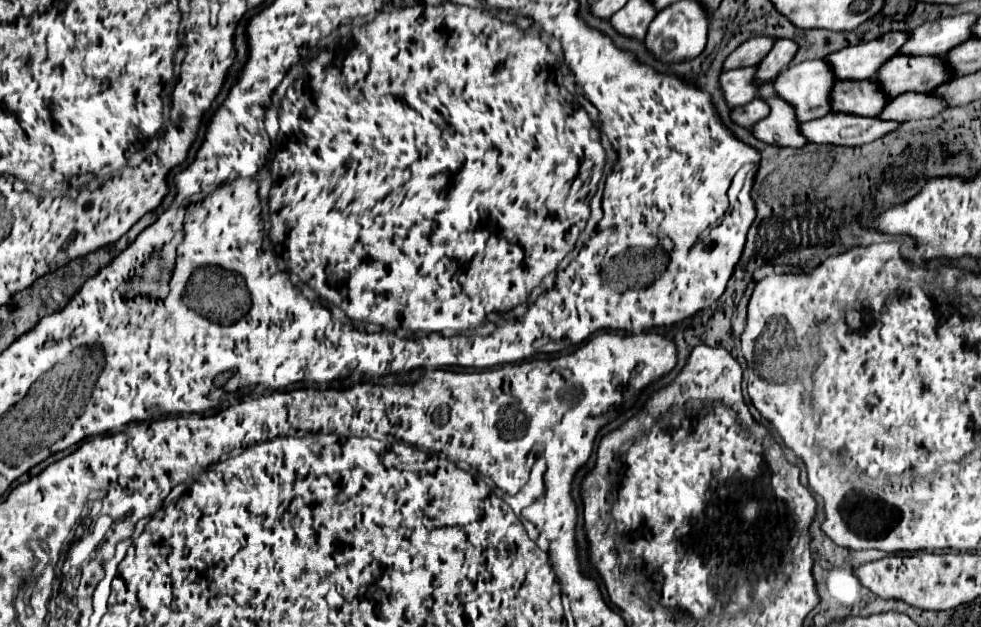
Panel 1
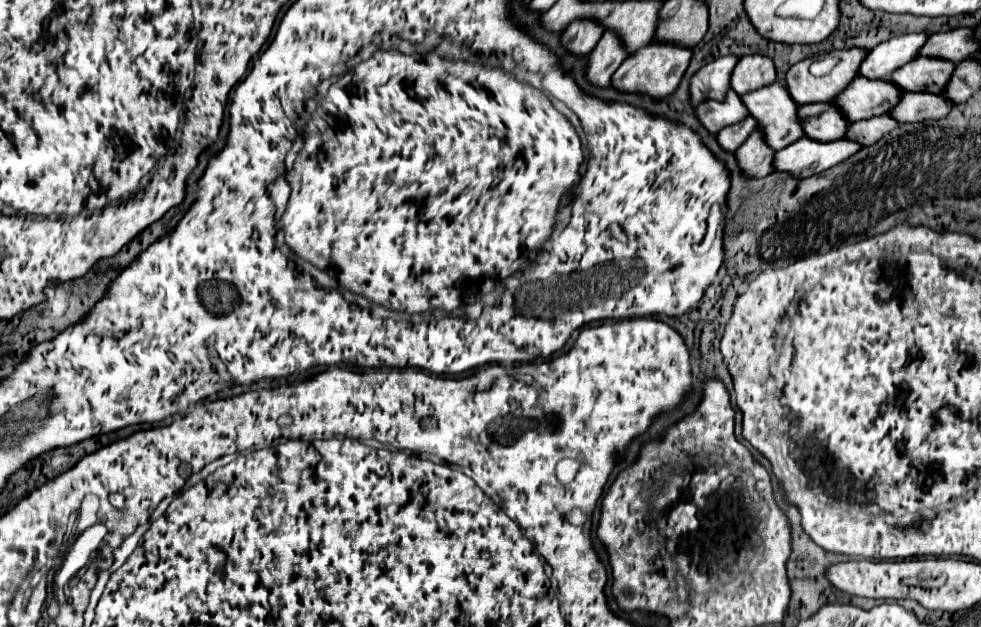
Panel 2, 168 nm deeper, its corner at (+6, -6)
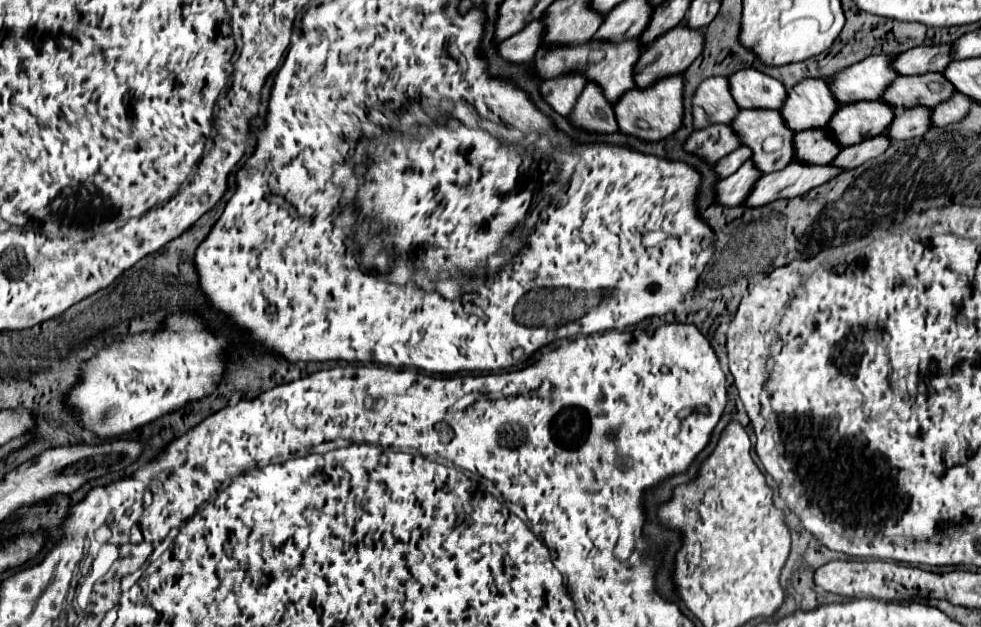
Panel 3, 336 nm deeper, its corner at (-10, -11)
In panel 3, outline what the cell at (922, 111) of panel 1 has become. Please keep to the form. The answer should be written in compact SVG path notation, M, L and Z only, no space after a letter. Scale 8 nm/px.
M882 133L880 137L872 137L868 141L862 141L862 143L856 143L852 147L842 149L840 155L836 155L836 159L830 165L838 167L838 169L856 169L862 163L884 153L884 149L888 149L888 145L890 145L890 139L884 137L884 133Z

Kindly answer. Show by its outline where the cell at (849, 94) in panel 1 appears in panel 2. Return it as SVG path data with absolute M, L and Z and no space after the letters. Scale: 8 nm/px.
M816 102L816 104L804 104L800 106L800 124L804 124L806 136L812 136L816 140L838 140L846 134L850 122L842 114L842 110L834 102Z

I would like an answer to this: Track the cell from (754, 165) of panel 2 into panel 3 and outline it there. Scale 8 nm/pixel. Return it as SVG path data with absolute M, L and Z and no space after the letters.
M746 161L734 175L716 183L716 187L714 187L716 203L724 205L724 207L740 205L748 197L754 181L758 181L758 179L760 179L760 173L756 173L756 169L752 169L752 161Z

